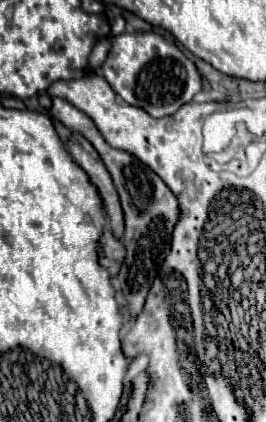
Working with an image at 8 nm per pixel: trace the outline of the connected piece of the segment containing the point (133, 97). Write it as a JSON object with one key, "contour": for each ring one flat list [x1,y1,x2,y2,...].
{"contour":[[122,33,114,37,102,65,102,75,128,105,140,107,152,117,176,113,202,89,202,77,196,65,174,43,164,41,156,33]]}

